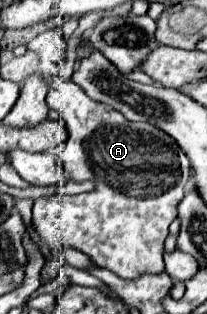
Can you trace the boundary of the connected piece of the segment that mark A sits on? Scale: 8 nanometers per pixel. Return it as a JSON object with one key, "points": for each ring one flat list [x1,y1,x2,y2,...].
{"points":[[54,76,46,100,50,108,56,108,62,114,68,126,68,140,60,156,64,168,68,170,68,176,78,182,94,180,96,190,78,196,54,194,54,196,36,198,32,206,32,216,40,238,48,238,50,234,56,234,62,246,72,246,80,250,96,266,106,268,124,280,136,280,144,274,164,272,164,264,162,264,164,240,168,236,170,222,178,216,178,204,184,198,186,182,190,178,190,162,186,160,186,154,178,148,178,144,174,144,174,140,170,140,170,136,166,136,166,132,146,122,140,124,128,122,114,108,90,100,82,92,82,88,78,88,72,80,64,84,60,78]]}

